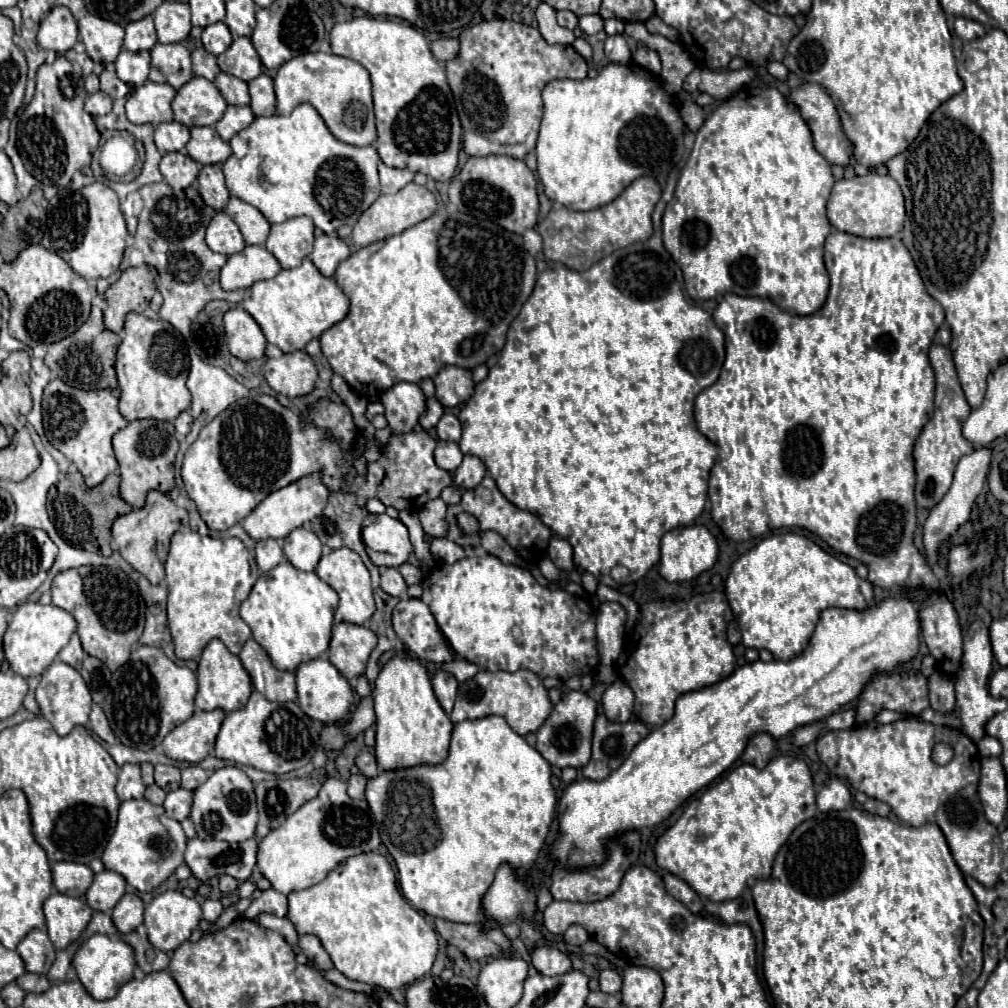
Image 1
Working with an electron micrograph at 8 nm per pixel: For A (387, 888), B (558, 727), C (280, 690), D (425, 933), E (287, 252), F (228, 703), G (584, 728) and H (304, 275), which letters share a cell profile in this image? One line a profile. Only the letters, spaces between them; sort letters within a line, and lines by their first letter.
A D
B G
C
E
F
H

